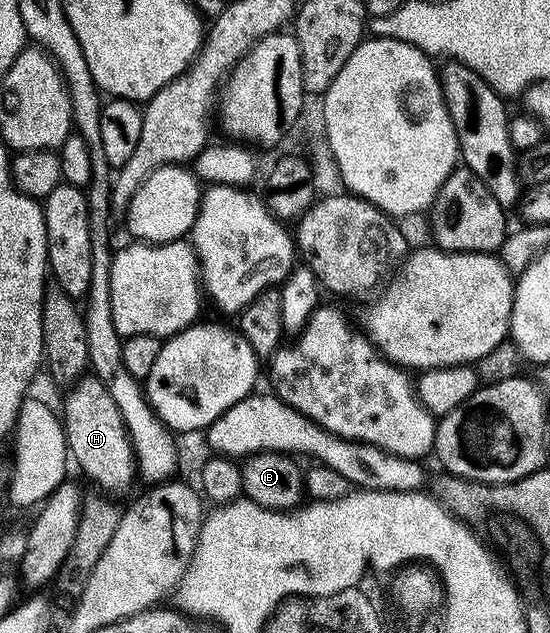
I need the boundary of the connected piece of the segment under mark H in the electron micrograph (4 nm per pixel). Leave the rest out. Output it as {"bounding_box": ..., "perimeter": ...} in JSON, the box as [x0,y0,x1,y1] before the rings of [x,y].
{"bounding_box":[62,373,137,493],"perimeter":[[[85,373],[67,388],[68,396],[64,399],[62,422],[64,435],[68,439],[68,450],[74,463],[84,470],[85,475],[98,483],[101,490],[108,493],[124,491],[137,478],[136,454],[132,451],[132,441],[128,437],[128,426],[122,421],[122,413],[118,413],[118,405],[114,405],[114,397],[110,397],[108,384],[103,383],[95,373]]]}

